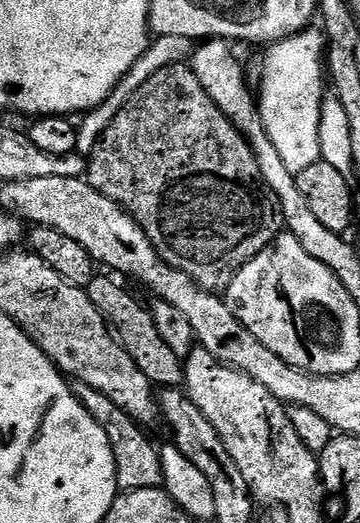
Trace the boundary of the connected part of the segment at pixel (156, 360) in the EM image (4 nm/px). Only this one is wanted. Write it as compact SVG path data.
M98 275L92 281L92 295L95 297L101 311L111 321L112 327L119 330L119 332L121 328L122 333L120 332L120 335L123 337L129 351L136 356L137 365L149 375L150 381L154 385L180 385L185 379L185 366L182 357L178 356L177 352L168 345L168 342L163 338L163 334L157 329L153 321L152 311L146 305L144 308L123 285L116 284L109 276L100 276Z

